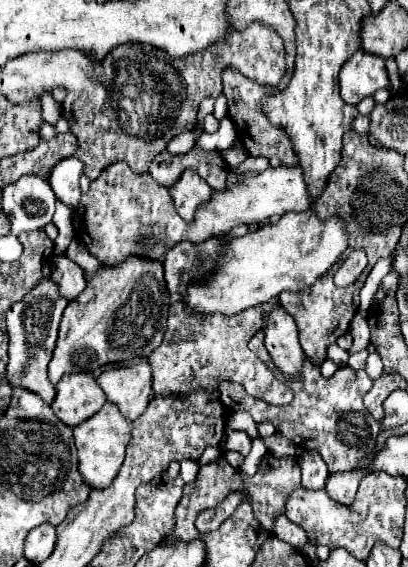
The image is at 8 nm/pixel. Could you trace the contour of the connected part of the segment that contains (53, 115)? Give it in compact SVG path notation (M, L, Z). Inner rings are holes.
M49 92L41 96L41 112L43 112L43 120L49 124L55 124L61 118L61 106L53 100Z

